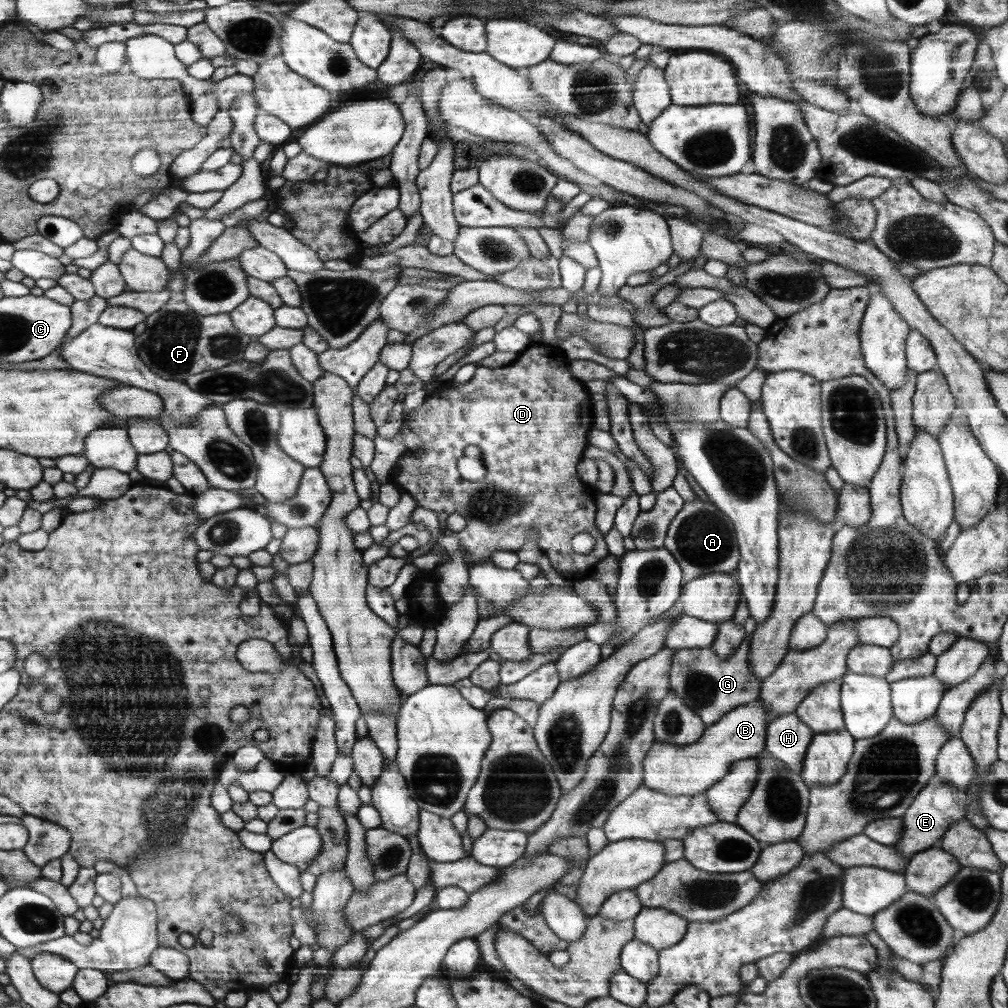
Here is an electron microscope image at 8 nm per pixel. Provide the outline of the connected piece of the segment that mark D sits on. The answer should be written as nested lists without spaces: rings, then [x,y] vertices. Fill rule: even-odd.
[[[533,346],[527,348],[518,355],[518,358],[512,363],[507,365],[502,365],[500,368],[479,366],[475,370],[473,377],[464,384],[452,385],[447,383],[438,387],[435,392],[433,391],[430,395],[426,396],[422,406],[420,408],[411,412],[408,418],[408,426],[421,438],[423,442],[423,452],[421,454],[415,454],[415,452],[409,452],[409,450],[402,453],[402,456],[397,459],[395,464],[394,473],[392,474],[391,481],[400,489],[400,491],[406,491],[408,494],[412,495],[412,498],[417,502],[418,506],[427,509],[432,509],[436,512],[439,518],[439,525],[441,526],[441,531],[445,535],[456,534],[460,539],[460,543],[464,546],[465,554],[463,556],[464,562],[468,567],[478,560],[490,559],[493,554],[496,554],[498,550],[502,552],[517,552],[524,546],[524,543],[529,539],[527,537],[527,532],[529,528],[535,528],[540,534],[540,542],[538,546],[540,550],[548,556],[548,560],[552,565],[552,568],[558,572],[559,575],[566,579],[571,579],[574,581],[581,581],[586,578],[582,570],[590,568],[592,564],[596,564],[608,556],[608,545],[604,544],[604,534],[602,534],[597,528],[594,528],[594,514],[596,512],[596,504],[594,504],[594,496],[588,494],[590,488],[586,488],[586,484],[580,480],[579,472],[576,472],[576,466],[579,466],[581,462],[582,454],[585,454],[585,450],[588,450],[588,442],[586,442],[586,434],[592,426],[592,410],[593,405],[590,400],[588,400],[588,392],[584,390],[584,386],[572,378],[572,374],[568,372],[568,360],[560,356],[560,350],[558,346]],[[474,444],[482,450],[481,457],[484,466],[486,466],[486,472],[484,478],[477,481],[469,481],[461,478],[461,474],[457,472],[456,461],[464,456],[464,448]],[[450,514],[460,514],[464,516],[467,525],[460,532],[451,532],[446,529],[445,523],[446,518]],[[581,532],[587,532],[590,536],[595,538],[595,545],[592,548],[592,552],[586,556],[578,555],[573,552],[571,540],[576,534]]]

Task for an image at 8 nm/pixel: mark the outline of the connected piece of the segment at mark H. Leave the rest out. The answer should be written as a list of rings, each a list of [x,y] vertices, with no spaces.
[[[793,711],[774,719],[768,726],[765,753],[784,762],[792,772],[802,773],[802,764],[816,732]]]

